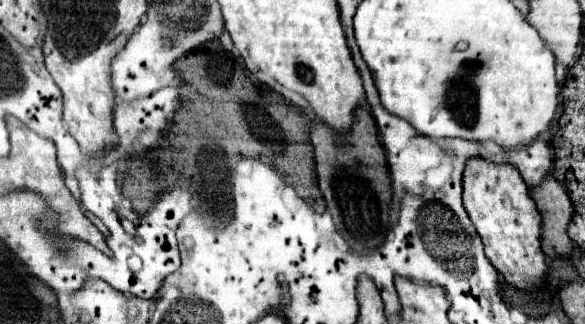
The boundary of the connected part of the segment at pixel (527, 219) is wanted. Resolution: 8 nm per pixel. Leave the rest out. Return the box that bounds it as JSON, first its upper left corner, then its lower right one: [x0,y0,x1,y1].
[463,157,547,289]

